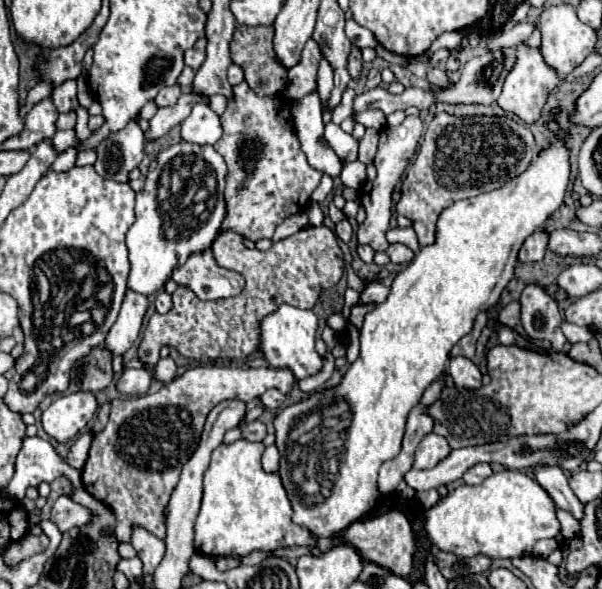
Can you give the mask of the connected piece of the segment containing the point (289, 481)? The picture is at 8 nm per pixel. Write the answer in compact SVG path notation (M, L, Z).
M551 122L549 128L555 134L555 142L537 154L525 174L507 182L501 190L459 200L443 210L437 222L437 242L421 248L411 264L395 276L387 300L365 316L361 354L347 368L341 384L327 392L315 392L307 400L287 406L277 414L275 444L281 454L279 476L293 506L293 522L305 526L313 536L333 536L375 506L379 466L399 454L409 410L419 402L425 388L445 372L449 350L471 332L477 314L497 304L503 288L515 276L517 254L525 238L559 210L569 184L569 152L561 144L557 122Z

